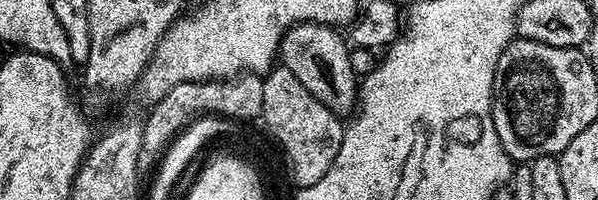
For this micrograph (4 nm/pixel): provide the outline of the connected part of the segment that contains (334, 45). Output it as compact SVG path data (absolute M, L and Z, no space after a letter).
M299 22L285 32L277 58L282 69L293 72L293 76L297 76L297 80L301 80L301 84L305 84L305 88L325 104L325 108L334 114L347 116L356 109L359 87L357 75L350 67L348 43L337 33L336 29L322 26L319 22Z

